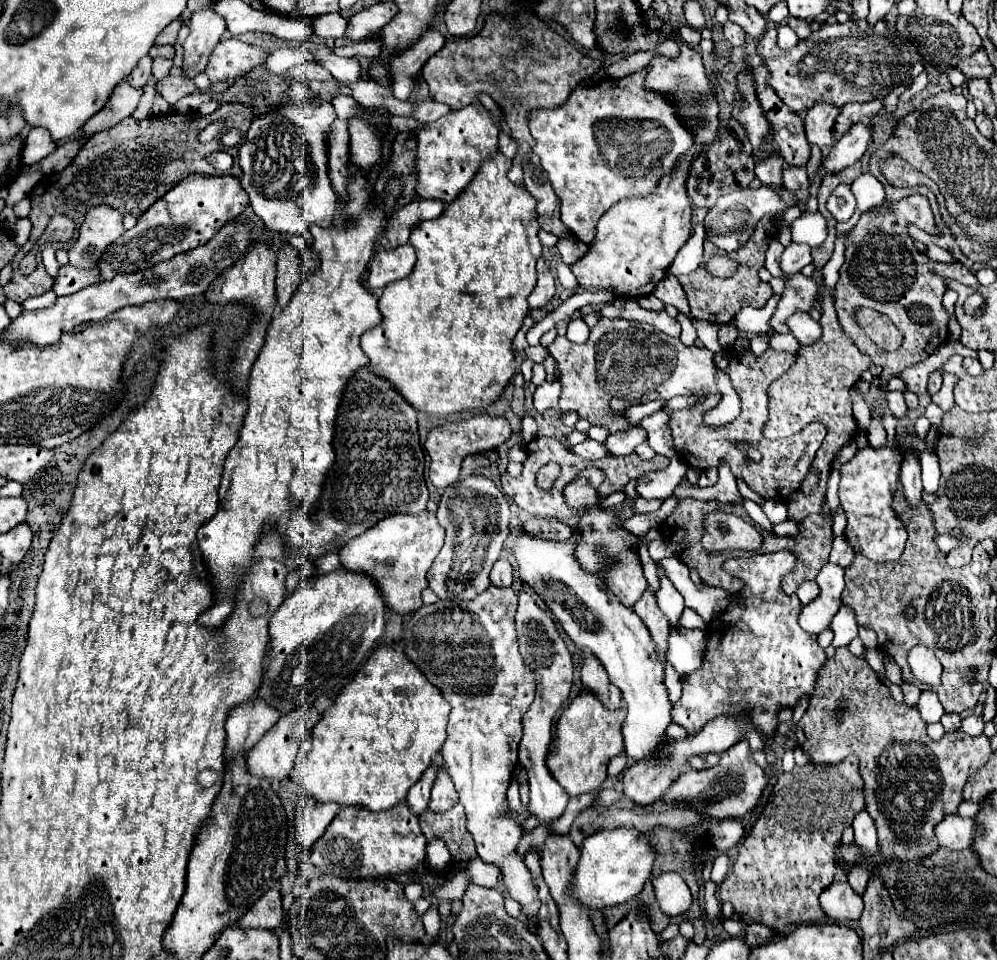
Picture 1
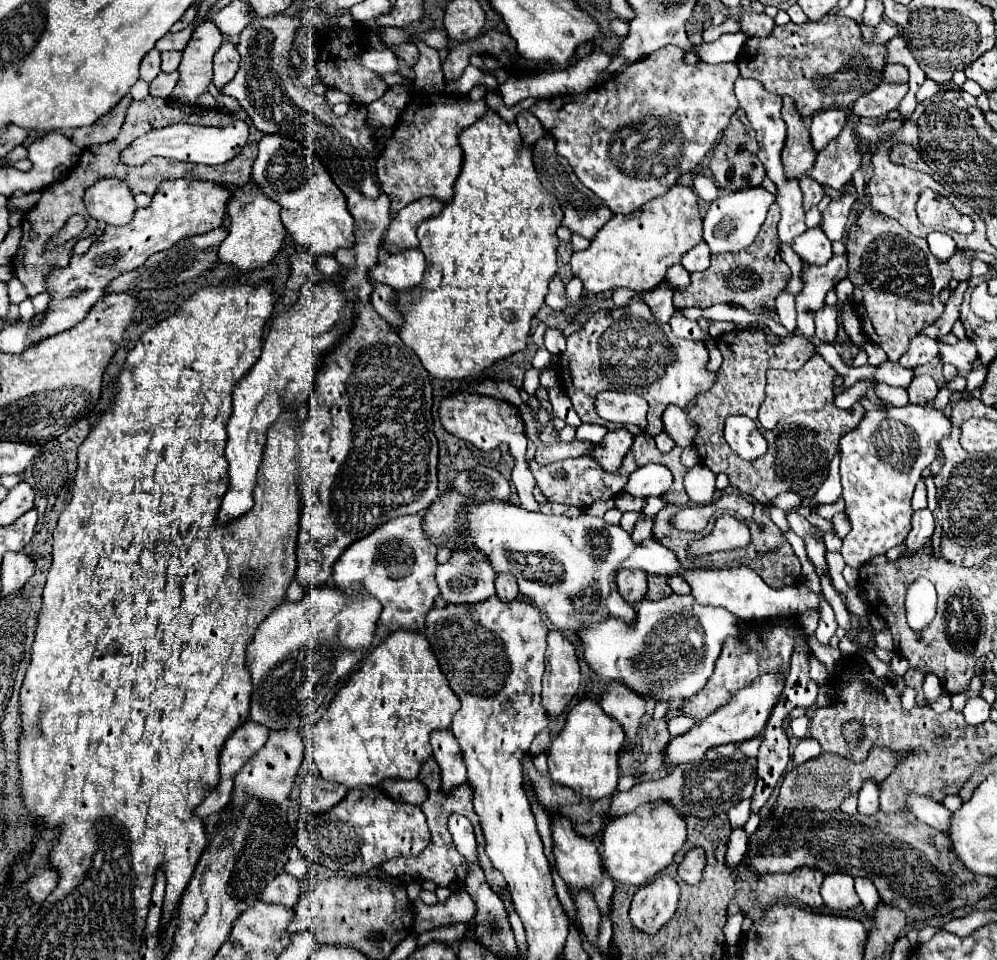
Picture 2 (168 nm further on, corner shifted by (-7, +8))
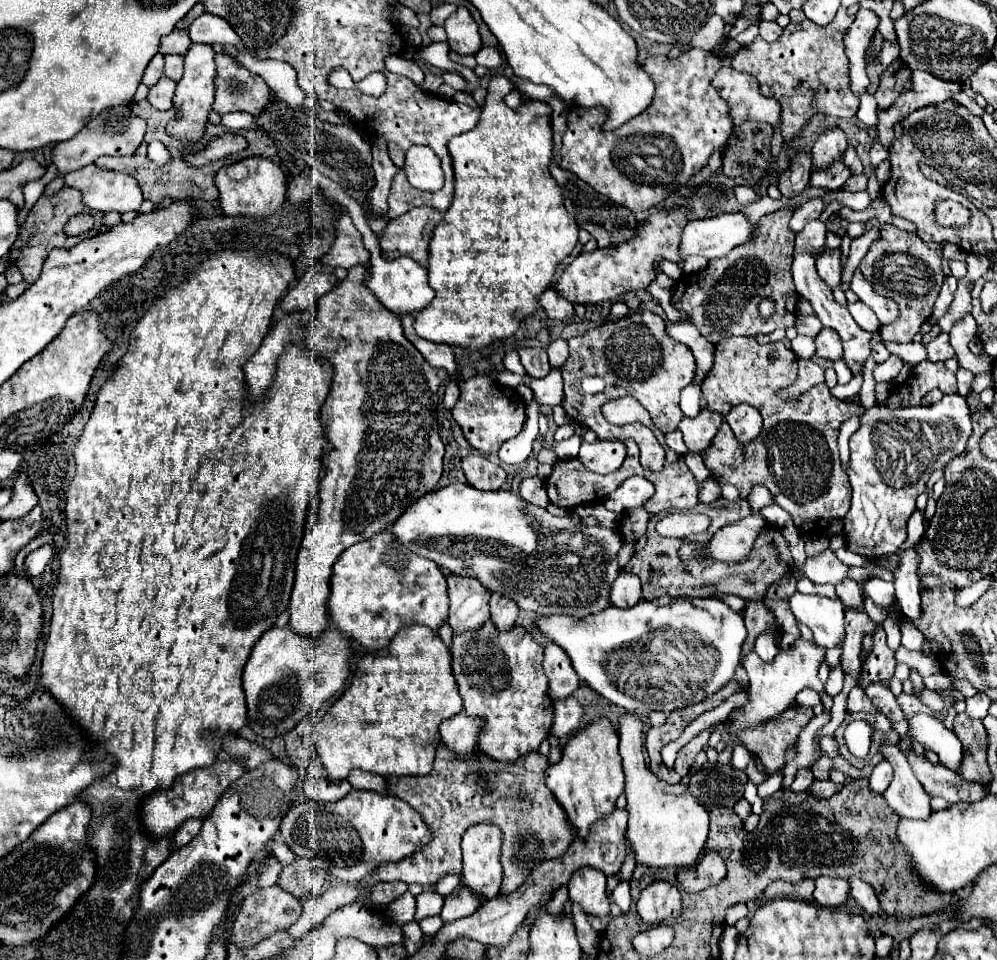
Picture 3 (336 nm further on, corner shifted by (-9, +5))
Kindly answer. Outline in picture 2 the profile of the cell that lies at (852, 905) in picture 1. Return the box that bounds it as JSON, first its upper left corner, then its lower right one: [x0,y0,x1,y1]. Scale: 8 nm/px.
[820,873,860,911]

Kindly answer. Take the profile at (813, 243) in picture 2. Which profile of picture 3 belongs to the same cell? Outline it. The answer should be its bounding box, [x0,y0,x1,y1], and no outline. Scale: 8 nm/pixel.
[816,250,842,290]

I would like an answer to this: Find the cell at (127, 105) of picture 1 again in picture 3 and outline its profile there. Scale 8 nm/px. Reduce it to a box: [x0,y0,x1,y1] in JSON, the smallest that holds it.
[52,106,146,174]

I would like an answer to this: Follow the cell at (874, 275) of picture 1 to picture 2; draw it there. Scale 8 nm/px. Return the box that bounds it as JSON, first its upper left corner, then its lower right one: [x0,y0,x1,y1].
[846,207,964,363]

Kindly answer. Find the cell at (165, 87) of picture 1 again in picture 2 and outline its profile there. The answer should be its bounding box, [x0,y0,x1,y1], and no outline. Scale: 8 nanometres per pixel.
[150,71,178,97]

